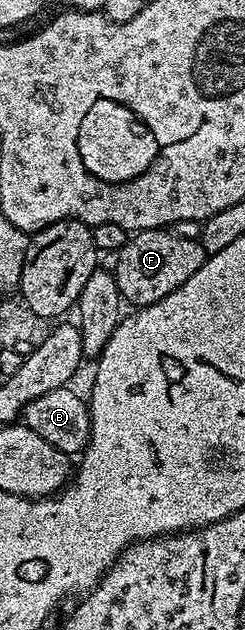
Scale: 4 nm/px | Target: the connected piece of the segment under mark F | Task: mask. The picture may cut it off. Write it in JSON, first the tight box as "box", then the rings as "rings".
{"box":[114,229,206,307],"rings":[[[142,229],[133,232],[127,243],[118,251],[114,272],[118,291],[125,302],[132,307],[143,307],[158,303],[170,291],[178,291],[198,267],[202,267],[206,254],[195,236],[179,237],[176,231]]]}

